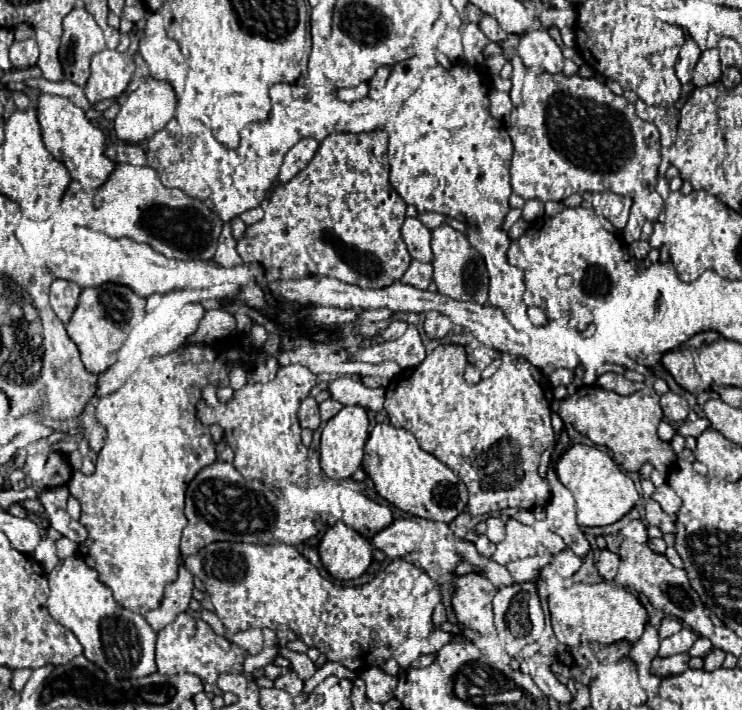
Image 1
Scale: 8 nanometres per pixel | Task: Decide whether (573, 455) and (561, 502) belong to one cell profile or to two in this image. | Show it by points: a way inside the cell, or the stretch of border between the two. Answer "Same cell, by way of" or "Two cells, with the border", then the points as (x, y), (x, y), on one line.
Two cells, with the border (551, 468), (555, 472), (556, 478), (558, 478), (558, 480), (572, 493), (572, 496), (575, 500), (575, 511), (578, 524), (582, 528), (584, 528)

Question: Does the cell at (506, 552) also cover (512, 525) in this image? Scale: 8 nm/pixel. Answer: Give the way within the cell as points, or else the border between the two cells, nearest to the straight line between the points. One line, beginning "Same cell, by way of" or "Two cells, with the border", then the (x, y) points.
Same cell, by way of (512, 539)

